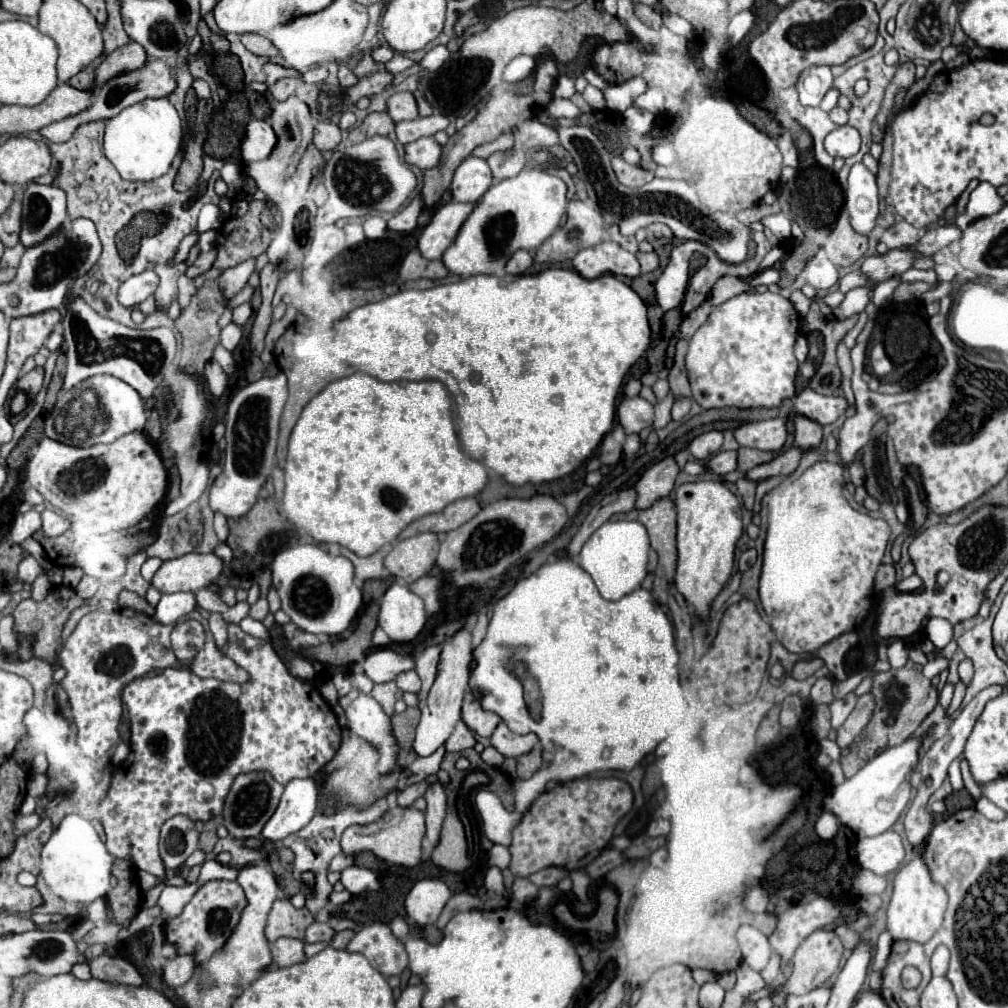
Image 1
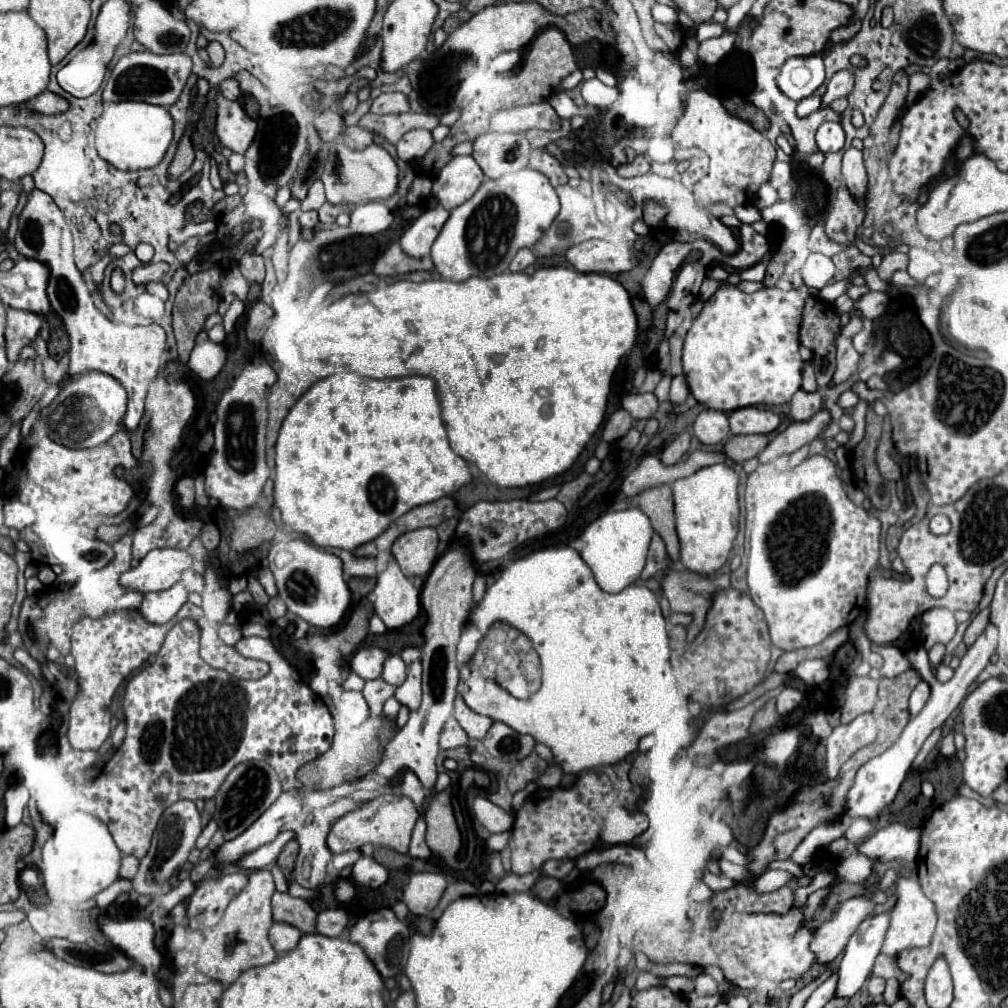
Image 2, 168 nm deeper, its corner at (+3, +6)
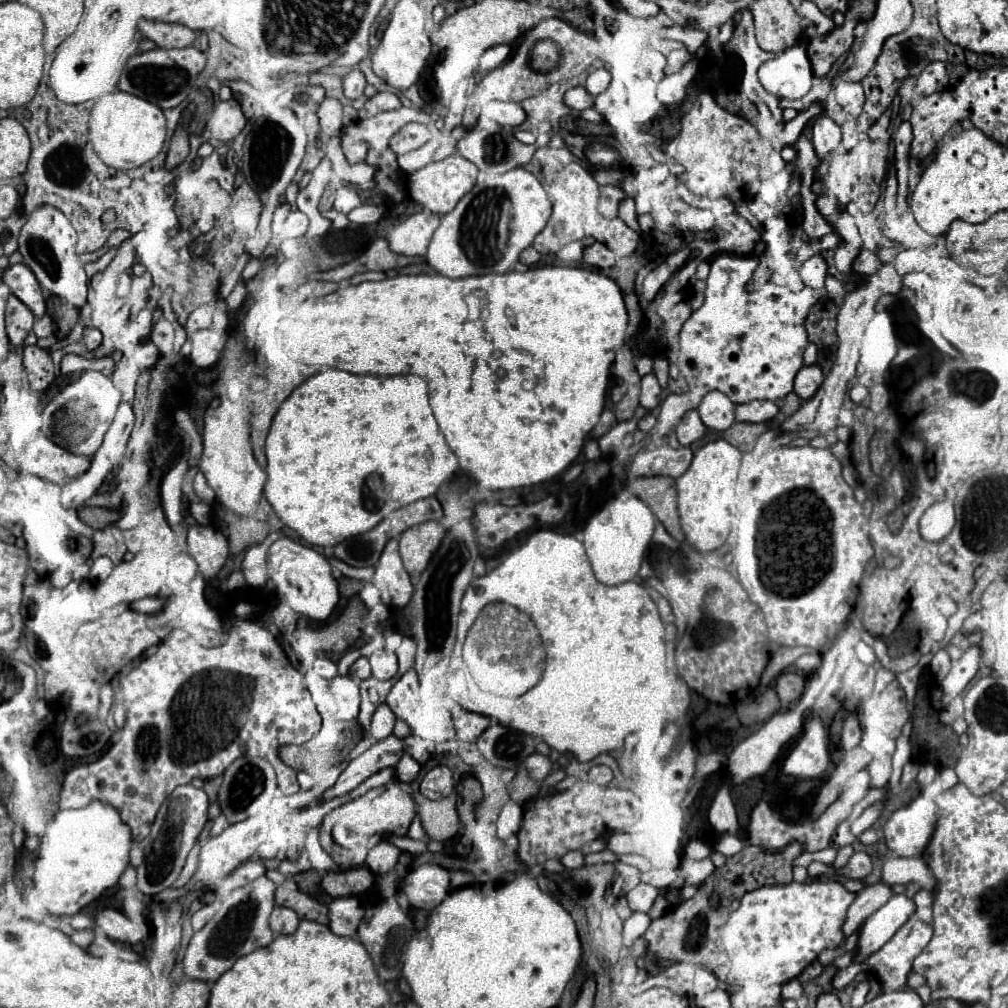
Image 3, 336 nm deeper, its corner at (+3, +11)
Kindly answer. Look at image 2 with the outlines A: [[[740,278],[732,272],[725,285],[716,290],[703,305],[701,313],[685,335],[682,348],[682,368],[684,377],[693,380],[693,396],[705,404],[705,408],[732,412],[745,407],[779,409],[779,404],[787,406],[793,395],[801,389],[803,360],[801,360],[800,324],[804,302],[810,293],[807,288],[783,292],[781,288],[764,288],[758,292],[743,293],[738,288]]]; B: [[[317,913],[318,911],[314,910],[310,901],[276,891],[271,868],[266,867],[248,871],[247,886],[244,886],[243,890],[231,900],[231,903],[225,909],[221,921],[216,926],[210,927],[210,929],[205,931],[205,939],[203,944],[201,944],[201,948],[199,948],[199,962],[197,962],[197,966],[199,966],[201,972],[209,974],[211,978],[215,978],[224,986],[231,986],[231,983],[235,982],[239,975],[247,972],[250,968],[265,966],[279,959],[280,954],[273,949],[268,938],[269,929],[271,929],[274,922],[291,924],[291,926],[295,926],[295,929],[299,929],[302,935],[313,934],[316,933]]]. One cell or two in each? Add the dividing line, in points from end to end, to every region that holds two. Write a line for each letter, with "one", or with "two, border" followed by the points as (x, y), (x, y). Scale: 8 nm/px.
A: one
B: two, border (275, 890), (271, 897), (271, 918), (274, 921)

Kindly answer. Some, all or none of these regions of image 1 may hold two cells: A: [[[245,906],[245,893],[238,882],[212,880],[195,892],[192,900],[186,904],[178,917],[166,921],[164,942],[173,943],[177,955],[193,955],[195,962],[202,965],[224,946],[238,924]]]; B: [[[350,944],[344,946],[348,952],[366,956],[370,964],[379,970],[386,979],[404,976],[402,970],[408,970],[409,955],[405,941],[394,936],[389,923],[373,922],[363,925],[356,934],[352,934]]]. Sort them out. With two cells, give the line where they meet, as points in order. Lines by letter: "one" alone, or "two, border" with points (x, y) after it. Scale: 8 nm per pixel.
A: one
B: one

